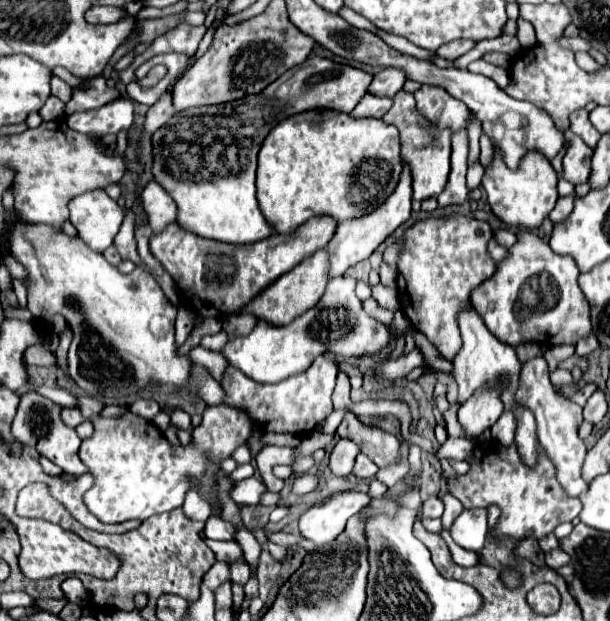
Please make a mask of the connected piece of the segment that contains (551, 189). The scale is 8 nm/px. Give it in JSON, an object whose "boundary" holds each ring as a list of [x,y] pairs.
{"boundary":[[[495,150],[495,158],[491,168],[485,172],[483,176],[483,188],[489,196],[489,204],[493,214],[509,228],[517,228],[517,230],[535,230],[543,224],[543,220],[549,216],[549,212],[555,208],[555,202],[559,198],[557,194],[557,174],[553,170],[553,166],[549,162],[545,162],[545,158],[541,158],[541,154],[527,154],[525,162],[521,162],[521,170],[509,170],[501,158],[497,158],[497,150]]]}

